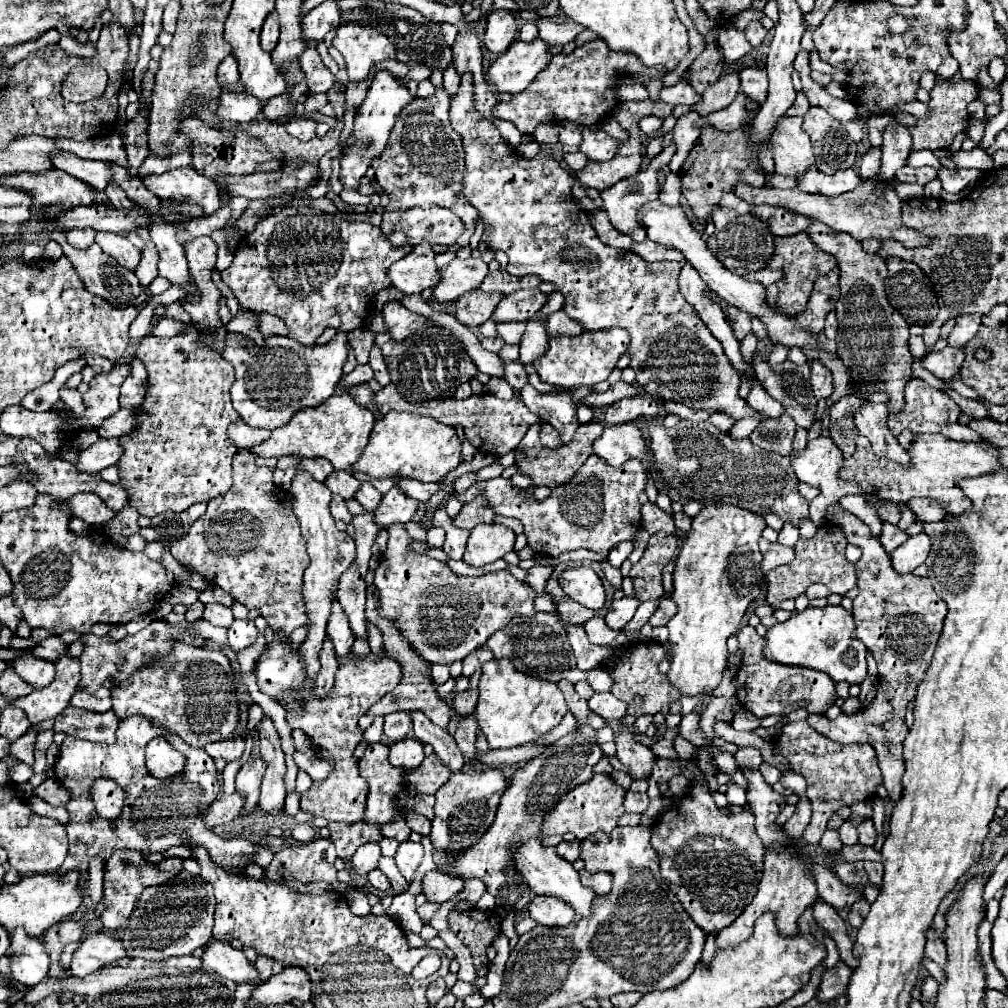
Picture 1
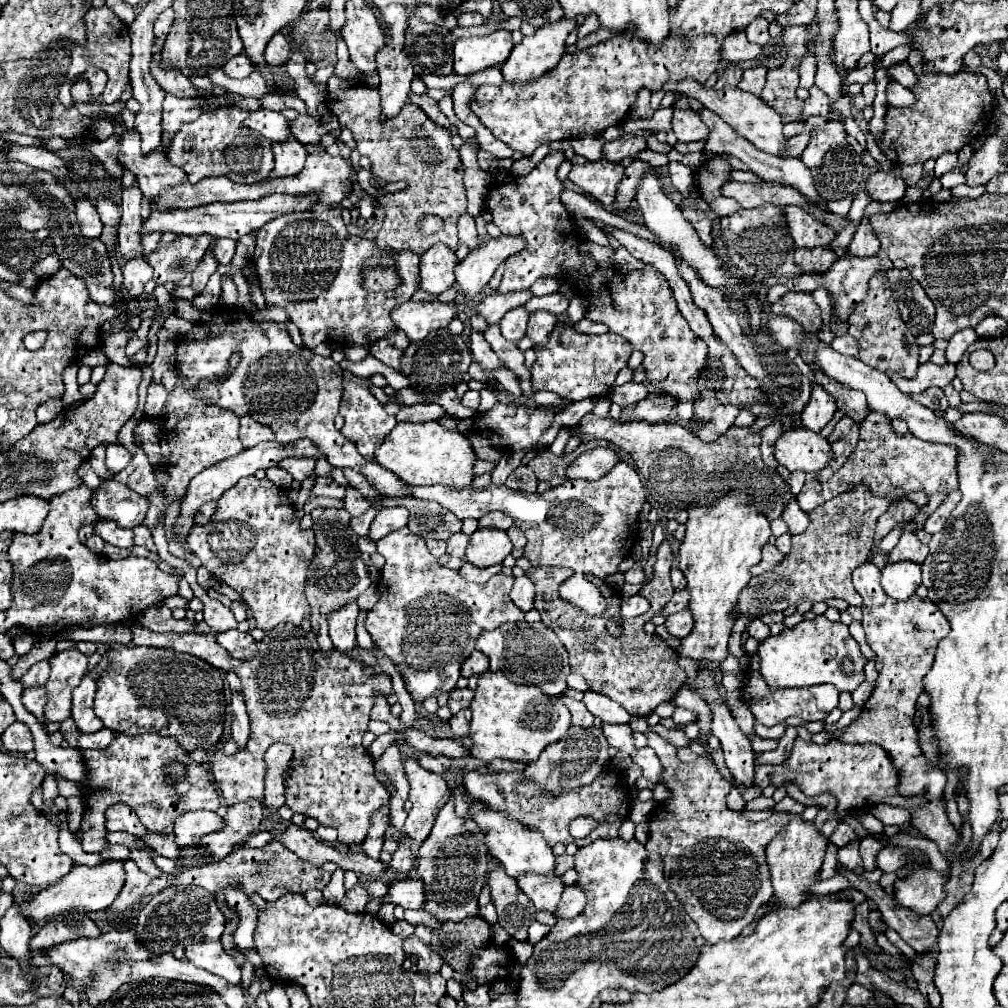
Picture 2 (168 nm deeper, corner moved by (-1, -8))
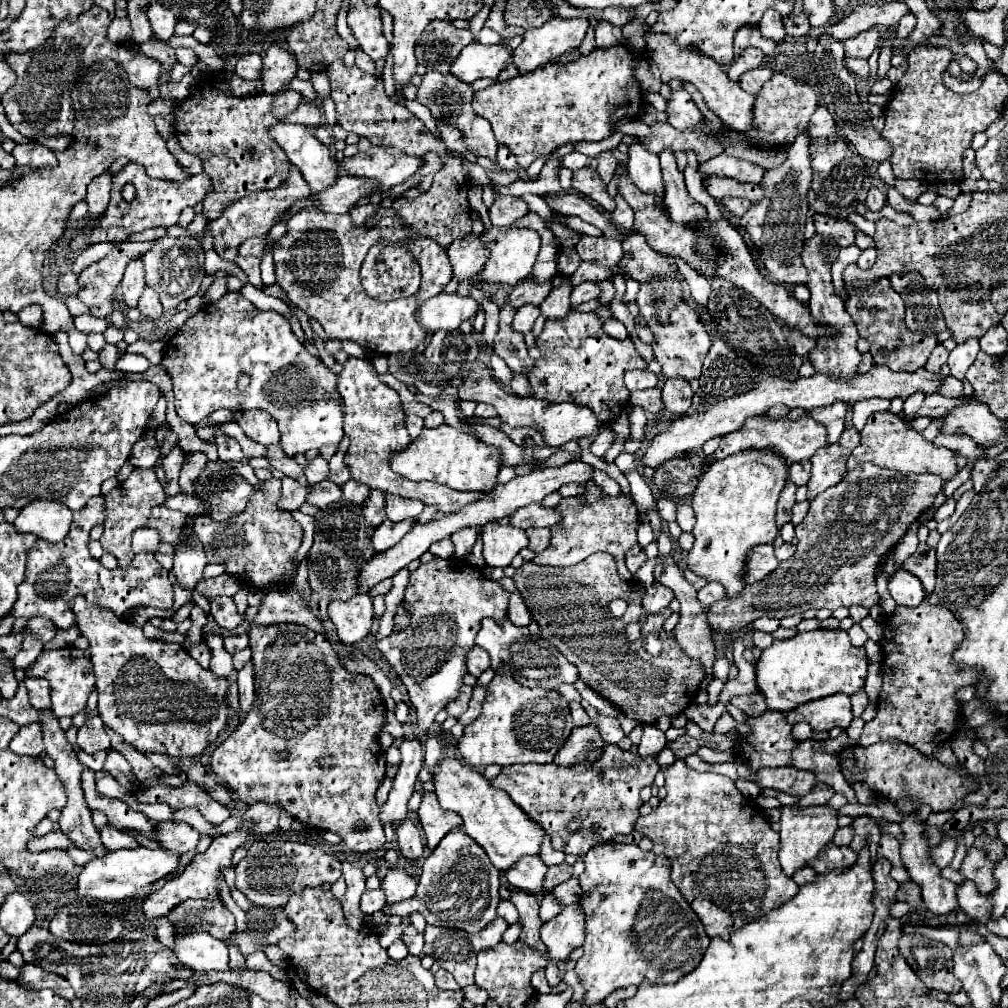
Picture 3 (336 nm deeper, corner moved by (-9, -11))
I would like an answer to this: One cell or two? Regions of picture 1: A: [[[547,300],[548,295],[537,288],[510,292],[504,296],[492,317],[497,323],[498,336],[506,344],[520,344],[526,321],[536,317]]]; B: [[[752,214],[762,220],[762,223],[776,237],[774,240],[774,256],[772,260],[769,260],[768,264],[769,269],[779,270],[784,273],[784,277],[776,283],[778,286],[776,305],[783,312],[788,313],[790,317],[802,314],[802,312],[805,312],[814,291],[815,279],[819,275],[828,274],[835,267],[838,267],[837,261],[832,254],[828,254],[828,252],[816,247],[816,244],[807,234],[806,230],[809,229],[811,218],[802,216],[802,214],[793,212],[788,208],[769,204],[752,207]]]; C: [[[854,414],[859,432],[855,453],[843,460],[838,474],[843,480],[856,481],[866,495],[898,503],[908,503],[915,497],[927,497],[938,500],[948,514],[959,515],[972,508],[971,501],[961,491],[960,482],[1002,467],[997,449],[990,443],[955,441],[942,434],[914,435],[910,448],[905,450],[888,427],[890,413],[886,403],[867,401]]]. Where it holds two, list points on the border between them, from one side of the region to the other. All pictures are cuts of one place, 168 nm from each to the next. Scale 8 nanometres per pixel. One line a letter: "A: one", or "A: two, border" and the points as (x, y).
A: two, border (525, 321), (502, 320), (497, 323)
B: two, border (805, 231), (790, 235), (776, 237)
C: two, border (859, 435), (868, 440), (879, 456), (889, 457), (906, 466), (909, 464), (907, 450)

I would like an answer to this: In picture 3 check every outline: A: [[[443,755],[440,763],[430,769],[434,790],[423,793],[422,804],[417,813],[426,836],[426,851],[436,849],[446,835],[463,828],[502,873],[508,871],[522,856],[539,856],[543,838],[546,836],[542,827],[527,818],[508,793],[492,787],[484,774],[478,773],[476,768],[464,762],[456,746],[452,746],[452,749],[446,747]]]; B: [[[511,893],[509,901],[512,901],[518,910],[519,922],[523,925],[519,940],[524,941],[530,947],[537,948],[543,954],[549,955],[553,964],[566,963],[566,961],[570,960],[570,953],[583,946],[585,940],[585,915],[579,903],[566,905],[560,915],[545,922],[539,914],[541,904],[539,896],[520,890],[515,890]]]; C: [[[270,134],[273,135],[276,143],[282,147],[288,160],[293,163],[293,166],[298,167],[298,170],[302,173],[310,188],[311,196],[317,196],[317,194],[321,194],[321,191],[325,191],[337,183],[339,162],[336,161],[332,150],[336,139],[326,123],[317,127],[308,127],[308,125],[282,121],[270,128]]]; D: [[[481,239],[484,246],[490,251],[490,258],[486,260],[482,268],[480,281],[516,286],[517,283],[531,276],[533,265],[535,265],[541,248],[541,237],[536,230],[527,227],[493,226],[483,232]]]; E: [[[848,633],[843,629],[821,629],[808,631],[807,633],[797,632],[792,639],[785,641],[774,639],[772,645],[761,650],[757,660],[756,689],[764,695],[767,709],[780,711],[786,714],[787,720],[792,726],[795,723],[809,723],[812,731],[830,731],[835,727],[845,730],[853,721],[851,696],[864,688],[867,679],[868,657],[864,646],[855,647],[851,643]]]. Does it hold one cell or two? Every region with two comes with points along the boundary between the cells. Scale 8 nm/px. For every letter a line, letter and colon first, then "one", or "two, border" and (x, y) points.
A: two, border (433, 792), (437, 803), (443, 809), (455, 813), (462, 820), (463, 827)
B: two, border (545, 922), (540, 928), (539, 937), (546, 948), (546, 954)
C: two, border (317, 127), (315, 129), (316, 136), (331, 148)
D: one
E: two, border (850, 696), (842, 692), (826, 695), (804, 702), (785, 713)

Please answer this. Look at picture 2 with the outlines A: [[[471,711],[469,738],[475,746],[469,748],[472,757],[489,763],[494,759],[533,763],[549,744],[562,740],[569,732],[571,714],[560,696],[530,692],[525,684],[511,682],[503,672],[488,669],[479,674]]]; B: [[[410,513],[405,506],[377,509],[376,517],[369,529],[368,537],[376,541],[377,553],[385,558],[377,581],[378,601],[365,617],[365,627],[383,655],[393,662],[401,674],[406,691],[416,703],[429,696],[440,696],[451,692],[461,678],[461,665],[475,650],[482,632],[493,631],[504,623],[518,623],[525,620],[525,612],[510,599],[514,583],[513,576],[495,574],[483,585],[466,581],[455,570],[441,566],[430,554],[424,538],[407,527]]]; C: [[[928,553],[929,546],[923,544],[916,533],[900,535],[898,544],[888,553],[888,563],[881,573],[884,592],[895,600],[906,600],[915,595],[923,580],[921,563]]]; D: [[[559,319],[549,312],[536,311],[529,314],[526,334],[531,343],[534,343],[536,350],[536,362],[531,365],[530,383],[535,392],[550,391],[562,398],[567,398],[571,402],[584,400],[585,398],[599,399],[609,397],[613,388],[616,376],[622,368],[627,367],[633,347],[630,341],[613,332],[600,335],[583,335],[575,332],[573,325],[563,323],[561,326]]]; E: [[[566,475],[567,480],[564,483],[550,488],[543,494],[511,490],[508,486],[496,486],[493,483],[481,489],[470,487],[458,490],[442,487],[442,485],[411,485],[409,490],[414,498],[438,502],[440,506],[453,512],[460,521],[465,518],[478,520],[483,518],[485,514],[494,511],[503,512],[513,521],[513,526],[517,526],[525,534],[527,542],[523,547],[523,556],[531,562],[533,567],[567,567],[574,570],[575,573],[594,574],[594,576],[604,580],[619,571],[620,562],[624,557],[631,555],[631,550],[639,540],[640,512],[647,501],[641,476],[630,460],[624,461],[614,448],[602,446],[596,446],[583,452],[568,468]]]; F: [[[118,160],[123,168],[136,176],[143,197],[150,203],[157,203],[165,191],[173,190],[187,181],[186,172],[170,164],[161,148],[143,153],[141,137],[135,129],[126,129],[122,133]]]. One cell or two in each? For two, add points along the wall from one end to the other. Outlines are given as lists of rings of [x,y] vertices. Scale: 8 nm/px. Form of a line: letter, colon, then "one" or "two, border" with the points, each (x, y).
A: one
B: two, border (406, 527), (390, 531), (376, 541)
C: two, border (888, 563), (906, 559), (920, 563)
D: two, border (559, 323), (551, 330), (545, 342), (535, 347)
E: two, border (622, 460), (597, 479), (567, 479)
F: one

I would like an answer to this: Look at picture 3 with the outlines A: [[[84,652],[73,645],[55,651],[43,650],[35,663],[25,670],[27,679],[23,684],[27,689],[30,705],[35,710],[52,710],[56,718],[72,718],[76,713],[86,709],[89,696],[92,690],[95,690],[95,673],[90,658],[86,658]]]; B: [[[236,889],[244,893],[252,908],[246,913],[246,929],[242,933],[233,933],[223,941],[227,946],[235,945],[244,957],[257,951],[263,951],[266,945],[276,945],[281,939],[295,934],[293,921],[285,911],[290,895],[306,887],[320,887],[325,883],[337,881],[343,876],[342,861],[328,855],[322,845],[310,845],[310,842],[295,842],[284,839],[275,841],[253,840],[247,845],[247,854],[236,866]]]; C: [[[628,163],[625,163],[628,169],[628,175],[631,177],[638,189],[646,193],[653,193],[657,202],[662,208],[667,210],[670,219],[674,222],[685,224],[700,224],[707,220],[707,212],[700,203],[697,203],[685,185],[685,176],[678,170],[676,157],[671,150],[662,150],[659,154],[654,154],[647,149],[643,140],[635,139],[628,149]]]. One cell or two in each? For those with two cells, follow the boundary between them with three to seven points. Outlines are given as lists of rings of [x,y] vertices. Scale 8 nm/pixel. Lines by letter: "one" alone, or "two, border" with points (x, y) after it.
A: two, border (27, 678), (43, 678), (49, 685), (51, 709)
B: two, border (252, 905), (258, 904), (267, 907), (284, 906)
C: two, border (659, 154), (658, 162), (665, 192), (665, 196), (662, 199), (664, 208)

